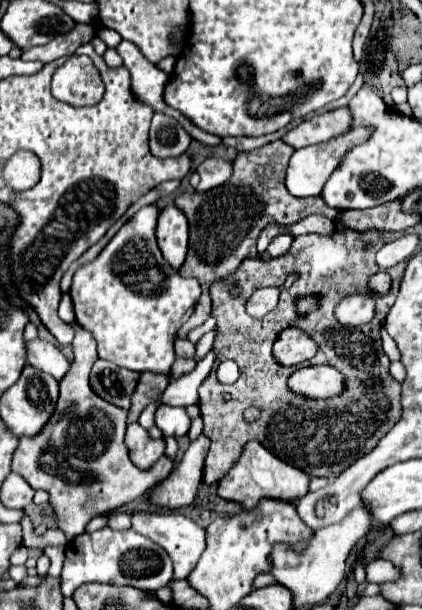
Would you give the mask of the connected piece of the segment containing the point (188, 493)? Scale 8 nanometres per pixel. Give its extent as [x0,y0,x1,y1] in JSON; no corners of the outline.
[148,436,210,510]

